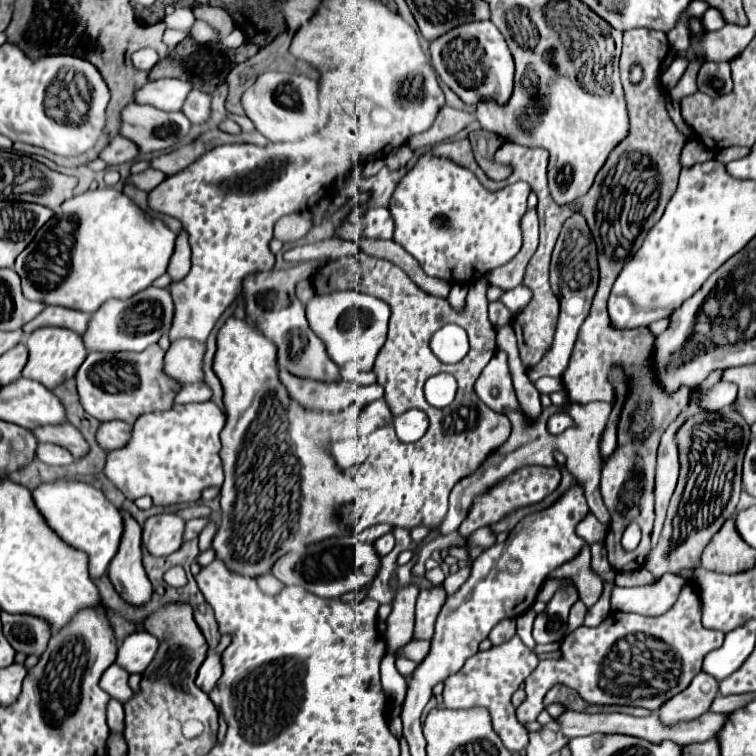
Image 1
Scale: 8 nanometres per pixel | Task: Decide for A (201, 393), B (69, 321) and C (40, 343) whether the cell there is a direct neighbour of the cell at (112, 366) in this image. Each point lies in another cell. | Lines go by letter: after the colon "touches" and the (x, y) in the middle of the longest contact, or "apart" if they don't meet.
A: touches (177, 394)
B: apart
C: touches (80, 365)

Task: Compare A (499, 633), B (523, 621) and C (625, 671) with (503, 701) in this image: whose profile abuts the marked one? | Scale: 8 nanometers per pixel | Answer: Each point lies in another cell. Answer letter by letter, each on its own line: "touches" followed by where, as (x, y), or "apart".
A: touches (504, 641)
B: touches (523, 642)
C: touches (532, 671)

